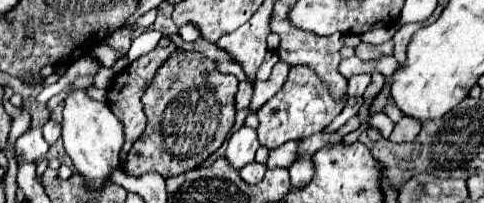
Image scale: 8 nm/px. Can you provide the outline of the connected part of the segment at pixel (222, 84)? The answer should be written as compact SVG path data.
M179 48L167 64L161 64L155 80L151 80L141 96L147 128L127 154L125 174L141 176L157 172L169 178L199 166L223 144L235 124L237 88L239 80L233 74L221 74L213 60L201 52Z

